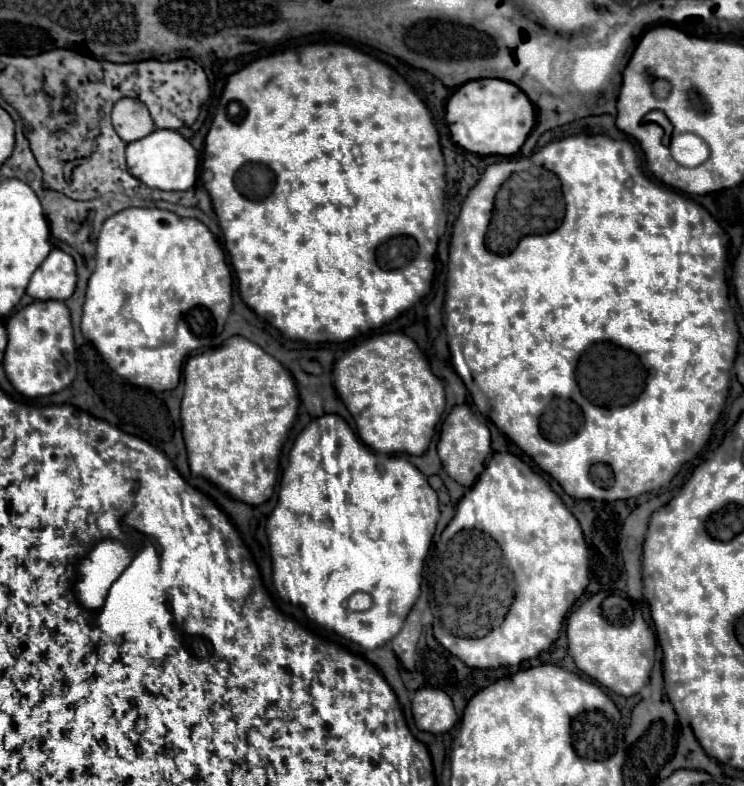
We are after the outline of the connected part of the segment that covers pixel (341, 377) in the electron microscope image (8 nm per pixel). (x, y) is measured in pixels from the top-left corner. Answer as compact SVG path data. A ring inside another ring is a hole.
M388 332L388 334L376 334L372 338L366 338L358 346L354 346L346 356L342 356L334 366L334 386L340 396L340 400L346 404L348 412L352 414L356 422L358 436L368 444L374 452L382 454L396 454L406 452L412 456L422 456L434 434L436 426L440 422L440 416L446 406L444 386L438 376L432 374L430 364L426 356L420 352L416 342L400 332Z

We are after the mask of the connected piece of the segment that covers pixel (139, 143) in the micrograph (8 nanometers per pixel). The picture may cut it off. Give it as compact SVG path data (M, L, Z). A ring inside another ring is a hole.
M154 130L126 146L126 162L132 176L158 190L188 190L196 184L200 157L189 140L177 130Z

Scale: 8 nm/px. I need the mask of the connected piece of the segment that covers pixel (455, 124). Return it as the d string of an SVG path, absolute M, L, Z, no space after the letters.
M484 78L466 82L450 96L446 106L446 122L452 140L464 150L482 156L512 156L522 148L534 126L534 108L528 96L512 82Z

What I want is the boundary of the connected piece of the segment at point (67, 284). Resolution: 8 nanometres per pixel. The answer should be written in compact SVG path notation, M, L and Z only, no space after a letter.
M54 248L32 274L26 294L34 300L66 300L76 288L76 266L70 254Z

